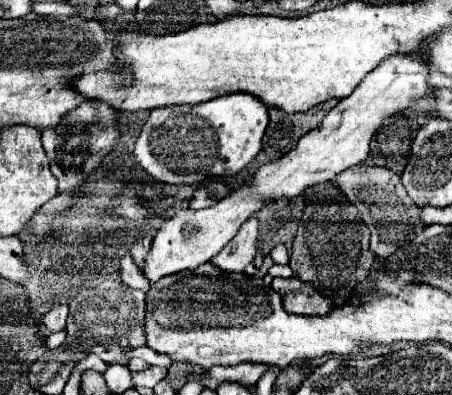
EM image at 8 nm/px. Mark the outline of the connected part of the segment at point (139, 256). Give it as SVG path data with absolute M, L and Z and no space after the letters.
M145 236L145 238L139 240L137 244L133 244L133 248L131 248L131 256L133 256L133 262L137 264L139 270L145 266L145 260L147 260L149 250L151 250L151 236Z

